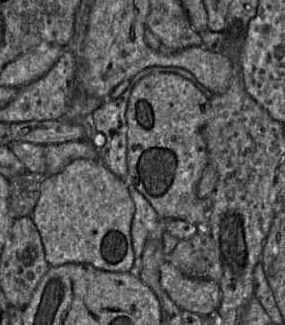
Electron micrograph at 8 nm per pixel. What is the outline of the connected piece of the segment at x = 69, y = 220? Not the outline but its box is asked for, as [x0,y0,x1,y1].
[31,158,135,272]

